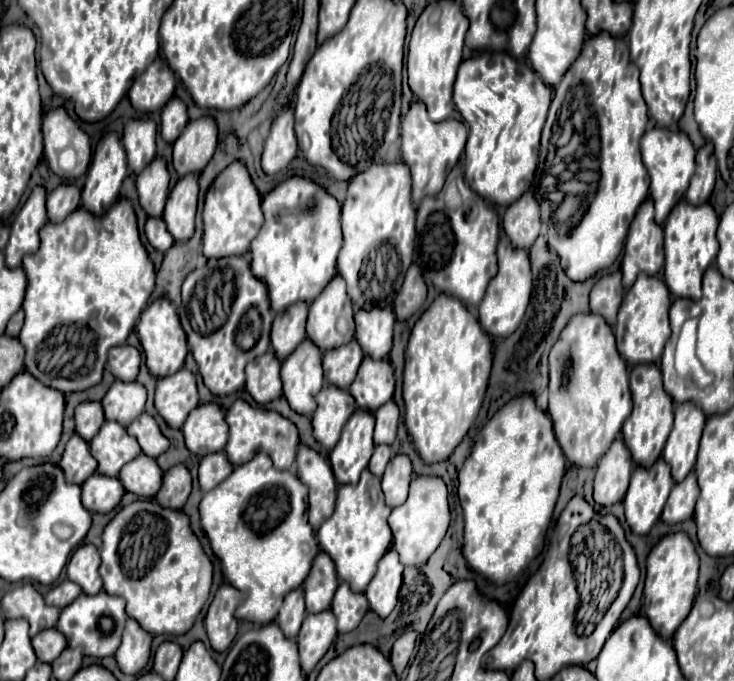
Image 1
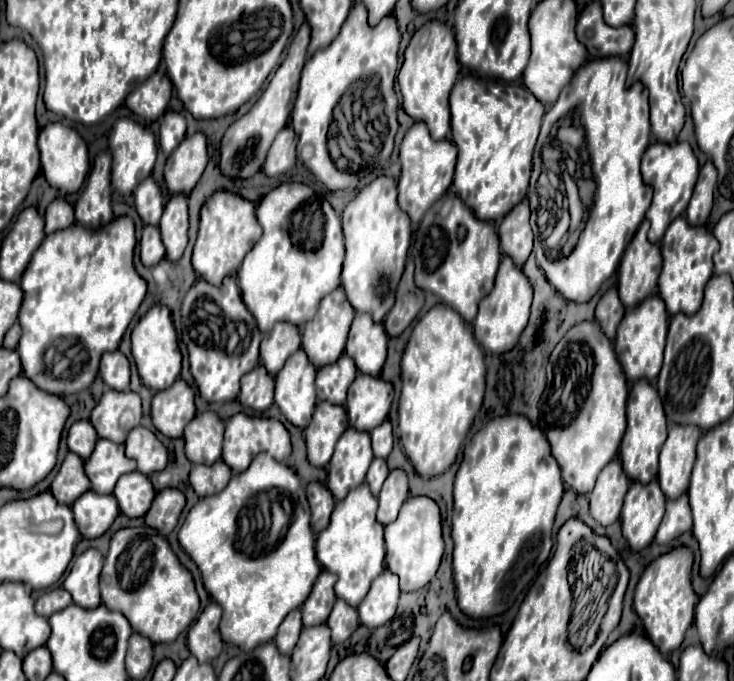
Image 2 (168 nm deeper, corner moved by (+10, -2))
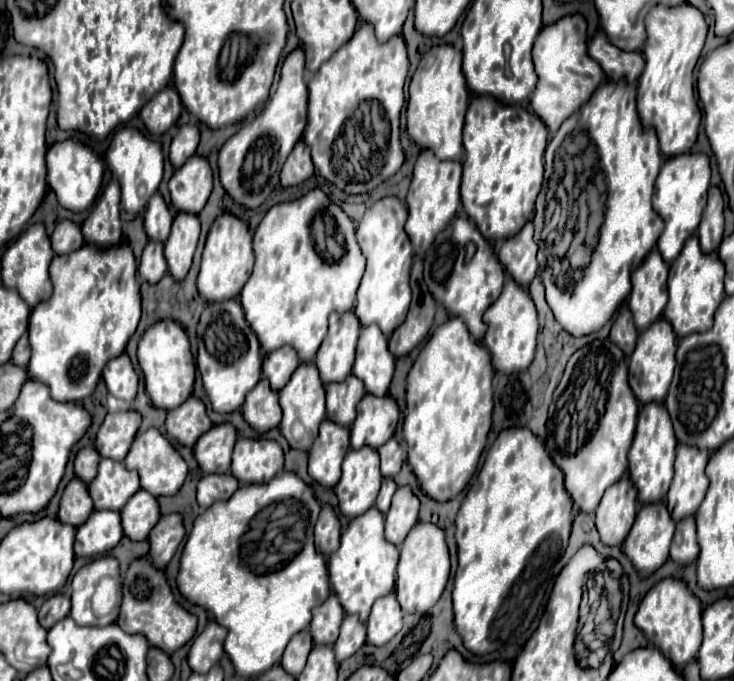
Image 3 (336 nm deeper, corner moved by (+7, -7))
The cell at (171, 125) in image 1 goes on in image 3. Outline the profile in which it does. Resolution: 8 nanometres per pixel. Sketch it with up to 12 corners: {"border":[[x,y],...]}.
{"border":[[179,127],[169,151],[179,169],[197,151],[199,129]]}

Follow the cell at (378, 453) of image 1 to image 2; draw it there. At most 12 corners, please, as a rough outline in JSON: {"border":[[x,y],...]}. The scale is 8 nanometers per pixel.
{"border":[[374,458],[366,482],[374,496],[388,476],[386,460]]}

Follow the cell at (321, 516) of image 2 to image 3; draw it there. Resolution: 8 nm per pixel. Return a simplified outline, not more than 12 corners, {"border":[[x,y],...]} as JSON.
{"border":[[331,505],[321,507],[315,545],[329,557],[339,549],[341,523]]}

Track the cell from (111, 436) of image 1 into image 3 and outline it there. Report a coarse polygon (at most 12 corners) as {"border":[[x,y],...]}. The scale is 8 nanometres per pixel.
{"border":[[101,459],[89,495],[95,509],[121,511],[139,477],[121,461]]}

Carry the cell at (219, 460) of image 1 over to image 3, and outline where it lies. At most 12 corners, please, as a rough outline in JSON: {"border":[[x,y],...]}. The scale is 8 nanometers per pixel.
{"border":[[205,475],[197,485],[201,509],[239,489],[231,475]]}

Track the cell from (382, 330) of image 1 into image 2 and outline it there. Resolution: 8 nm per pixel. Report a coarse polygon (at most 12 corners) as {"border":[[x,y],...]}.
{"border":[[356,314],[346,354],[378,376],[388,336],[382,322]]}

